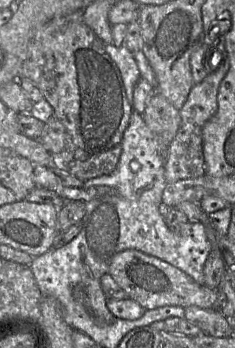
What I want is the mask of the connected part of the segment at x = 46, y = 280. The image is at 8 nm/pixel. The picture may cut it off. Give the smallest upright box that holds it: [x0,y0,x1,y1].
[29,110,212,323]

